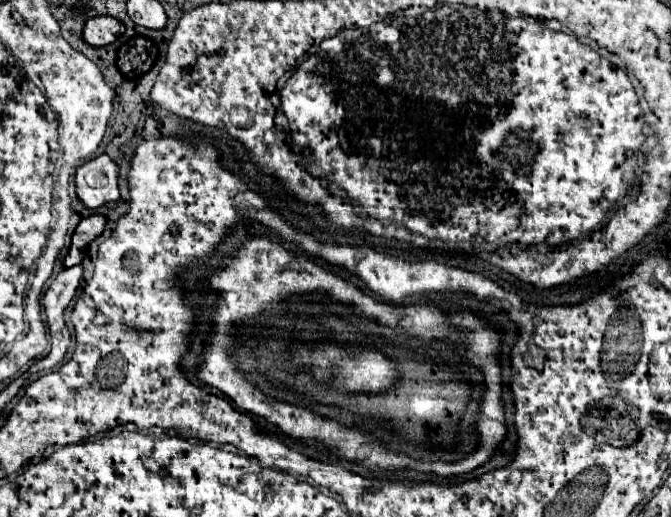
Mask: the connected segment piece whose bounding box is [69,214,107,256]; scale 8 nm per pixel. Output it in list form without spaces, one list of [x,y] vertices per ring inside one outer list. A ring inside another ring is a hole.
[[[93,214],[89,218],[83,218],[73,232],[69,256],[77,256],[77,250],[85,250],[85,246],[89,246],[97,236],[101,236],[105,224],[107,224],[107,218],[101,214]]]

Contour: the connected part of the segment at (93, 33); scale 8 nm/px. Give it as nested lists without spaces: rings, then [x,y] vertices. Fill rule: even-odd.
[[[97,16],[97,18],[87,20],[85,30],[83,30],[83,38],[91,46],[105,46],[105,44],[115,42],[123,32],[125,32],[125,26],[117,18]]]

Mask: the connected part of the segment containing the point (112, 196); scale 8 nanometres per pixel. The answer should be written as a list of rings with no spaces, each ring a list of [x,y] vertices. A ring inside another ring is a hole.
[[[101,154],[77,168],[75,174],[77,196],[87,208],[99,208],[101,204],[119,200],[119,166]]]

